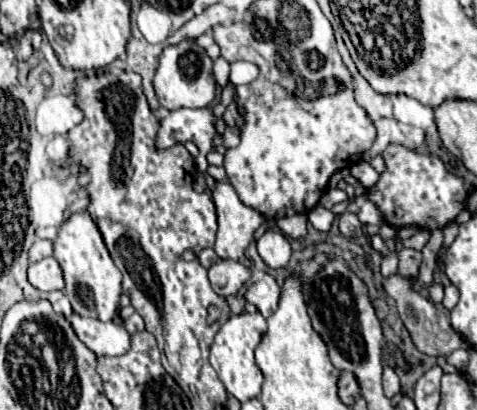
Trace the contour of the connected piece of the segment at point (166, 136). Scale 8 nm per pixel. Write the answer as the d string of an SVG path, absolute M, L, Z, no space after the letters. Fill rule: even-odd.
M179 108L173 110L167 118L161 120L161 128L157 134L157 146L169 148L173 144L183 144L187 140L195 142L204 159L196 159L199 172L206 172L208 162L207 152L213 150L213 138L217 134L215 128L217 118L211 108Z

